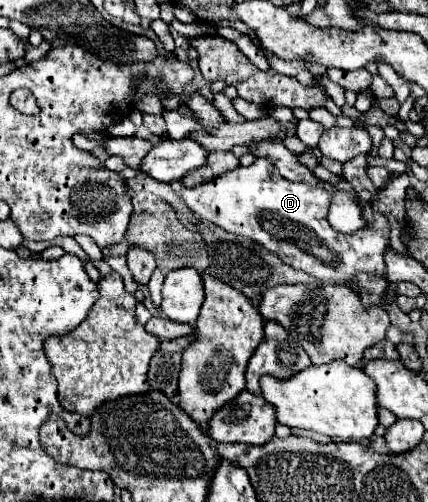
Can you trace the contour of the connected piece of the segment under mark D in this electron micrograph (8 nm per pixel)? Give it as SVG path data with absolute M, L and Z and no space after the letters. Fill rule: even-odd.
M257 158L247 168L237 166L235 170L223 172L199 188L181 188L177 194L199 218L209 220L227 232L259 242L277 254L287 266L303 270L319 282L341 284L357 272L385 276L383 252L389 244L387 218L373 212L371 204L361 204L367 228L355 234L335 232L327 222L327 206L331 196L315 184L289 182L267 158ZM243 210L249 210L249 214L243 214Z

